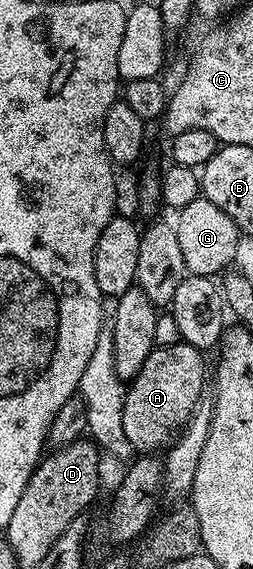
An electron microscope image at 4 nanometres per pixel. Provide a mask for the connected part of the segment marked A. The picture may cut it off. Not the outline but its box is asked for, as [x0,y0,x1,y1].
[122,342,205,454]

